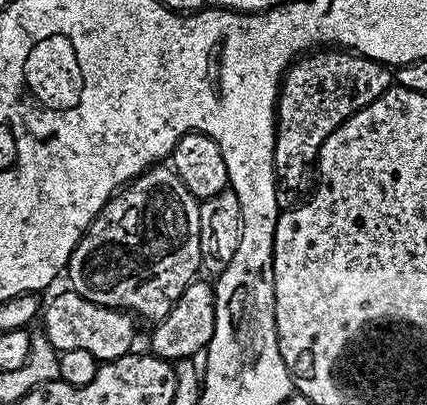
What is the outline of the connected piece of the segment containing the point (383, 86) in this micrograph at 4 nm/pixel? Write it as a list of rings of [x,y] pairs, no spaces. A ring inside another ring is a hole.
[[[318,49],[294,62],[285,72],[281,93],[277,97],[277,136],[273,168],[277,174],[277,197],[282,204],[300,204],[314,190],[315,180],[319,175],[317,159],[321,155],[323,141],[327,141],[327,137],[331,137],[331,133],[335,133],[335,129],[339,129],[343,121],[384,95],[394,83],[394,72],[385,64],[376,63],[362,55],[354,55],[348,49]]]

